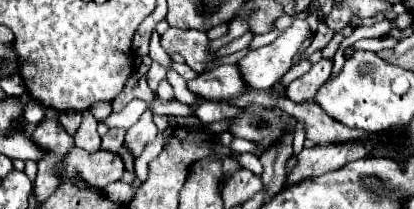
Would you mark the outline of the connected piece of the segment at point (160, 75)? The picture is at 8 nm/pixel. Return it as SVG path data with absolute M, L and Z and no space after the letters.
M152 63L150 71L146 73L146 79L148 79L148 85L150 85L152 91L156 91L158 83L166 77L166 71L168 71L168 67L164 67L164 65L160 65L160 63Z

